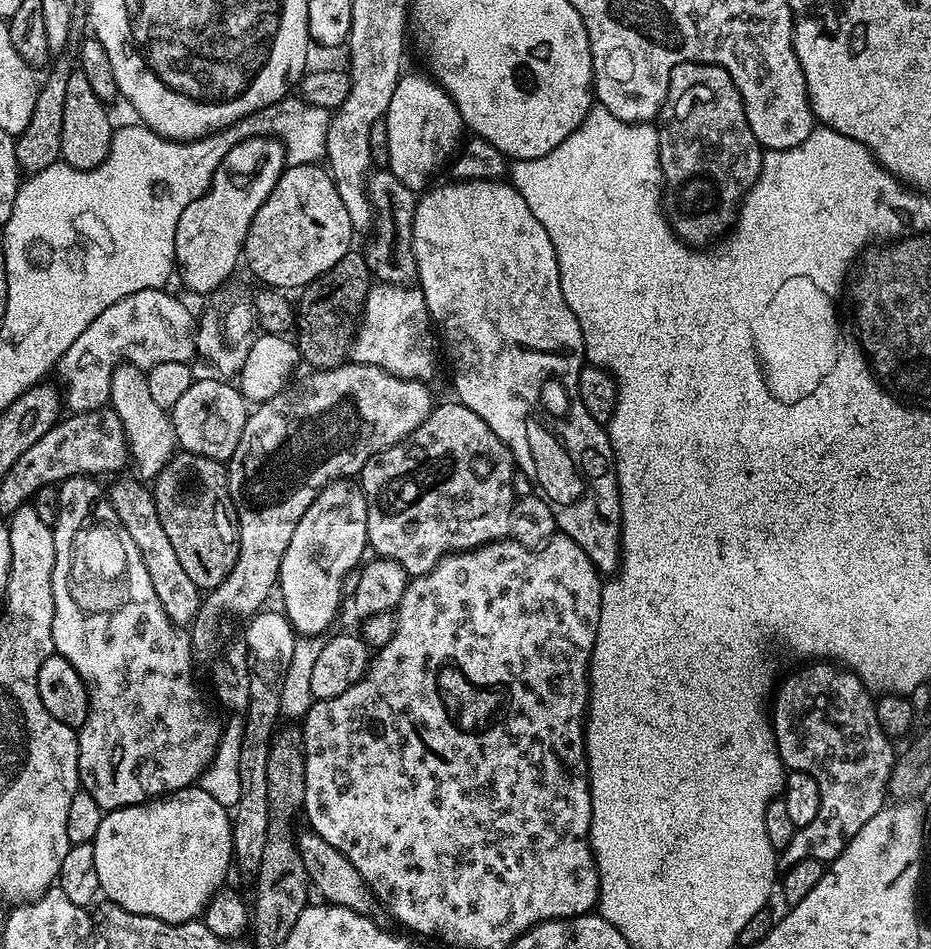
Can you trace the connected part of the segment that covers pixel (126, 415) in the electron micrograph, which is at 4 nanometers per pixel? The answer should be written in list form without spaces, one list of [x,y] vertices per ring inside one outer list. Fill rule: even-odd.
[[[119,364],[110,378],[110,407],[112,411],[118,414],[122,422],[124,431],[124,442],[128,446],[128,455],[130,457],[131,467],[136,467],[135,475],[141,481],[155,481],[158,473],[166,466],[166,462],[177,451],[176,431],[172,429],[172,417],[158,402],[154,402],[154,397],[150,395],[150,386],[148,385],[148,373],[145,369],[135,368],[133,364]]]

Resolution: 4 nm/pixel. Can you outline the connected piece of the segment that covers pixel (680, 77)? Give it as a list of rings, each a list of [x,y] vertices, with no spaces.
[[[686,62],[674,66],[658,131],[662,211],[679,240],[703,249],[735,225],[740,201],[756,185],[764,161],[734,78],[717,64]]]

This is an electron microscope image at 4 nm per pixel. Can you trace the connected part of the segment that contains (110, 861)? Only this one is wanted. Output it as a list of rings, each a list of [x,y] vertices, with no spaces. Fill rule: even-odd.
[[[202,786],[179,788],[147,804],[105,811],[91,843],[94,867],[98,869],[100,892],[108,895],[115,907],[158,918],[162,922],[184,924],[203,913],[218,889],[225,883],[233,867],[232,816]]]

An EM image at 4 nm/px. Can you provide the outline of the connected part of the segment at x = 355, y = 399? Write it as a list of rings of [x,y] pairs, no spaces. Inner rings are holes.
[[[345,362],[339,364],[337,368],[312,370],[307,374],[309,376],[306,377],[305,380],[298,381],[299,379],[297,379],[295,382],[289,383],[288,387],[282,389],[274,398],[265,400],[262,404],[255,405],[255,407],[249,411],[248,421],[242,430],[242,438],[238,438],[238,450],[234,450],[232,459],[227,461],[228,489],[232,495],[232,504],[236,508],[236,521],[240,524],[240,549],[238,550],[238,558],[234,562],[234,570],[230,570],[230,574],[225,580],[223,580],[217,588],[211,589],[211,591],[201,599],[198,614],[192,619],[190,625],[192,655],[197,661],[215,661],[216,657],[219,656],[222,651],[222,641],[225,639],[225,637],[223,638],[224,627],[226,627],[231,620],[240,620],[240,622],[247,621],[269,603],[267,602],[268,595],[270,595],[271,592],[273,595],[274,589],[277,587],[280,578],[282,554],[286,554],[286,546],[290,546],[290,537],[293,536],[294,529],[298,526],[302,514],[306,514],[306,510],[310,510],[314,498],[318,498],[320,491],[322,491],[327,484],[332,483],[333,480],[359,477],[360,471],[364,469],[366,462],[370,458],[374,458],[374,454],[378,454],[390,446],[400,444],[402,441],[407,440],[414,430],[418,430],[418,426],[422,426],[422,422],[426,422],[426,418],[434,407],[432,392],[428,389],[431,387],[429,387],[425,381],[403,380],[394,374],[390,374],[386,370],[382,370],[378,366]]]

